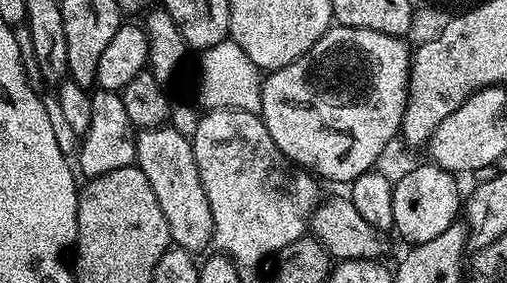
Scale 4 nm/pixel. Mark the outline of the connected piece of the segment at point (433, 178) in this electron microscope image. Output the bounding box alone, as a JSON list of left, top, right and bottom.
[392,164,462,244]

